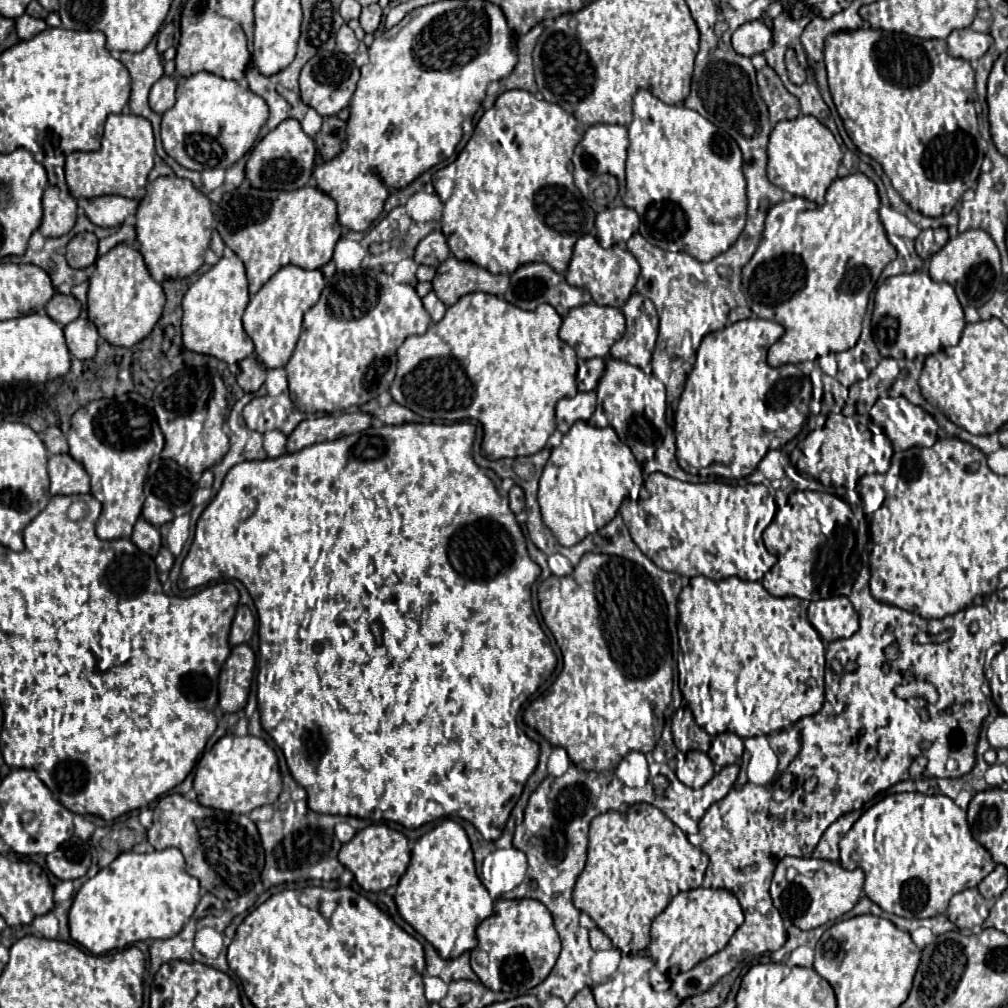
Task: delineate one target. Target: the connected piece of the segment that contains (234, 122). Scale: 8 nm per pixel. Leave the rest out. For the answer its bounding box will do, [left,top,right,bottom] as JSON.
[162,71,268,169]

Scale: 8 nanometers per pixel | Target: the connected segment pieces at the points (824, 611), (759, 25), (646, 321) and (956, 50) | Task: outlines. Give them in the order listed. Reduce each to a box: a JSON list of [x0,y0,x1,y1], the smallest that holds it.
[[808,595,858,643],[732,21,772,57],[610,293,658,371],[948,27,994,61]]

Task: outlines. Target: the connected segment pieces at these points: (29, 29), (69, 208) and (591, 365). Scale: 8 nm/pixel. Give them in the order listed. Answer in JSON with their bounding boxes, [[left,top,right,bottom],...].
[[16,15,48,40],[40,185,76,237],[578,357,604,391]]

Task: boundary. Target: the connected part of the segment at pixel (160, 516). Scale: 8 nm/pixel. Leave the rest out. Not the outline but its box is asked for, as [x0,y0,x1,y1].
[142,459,196,527]

